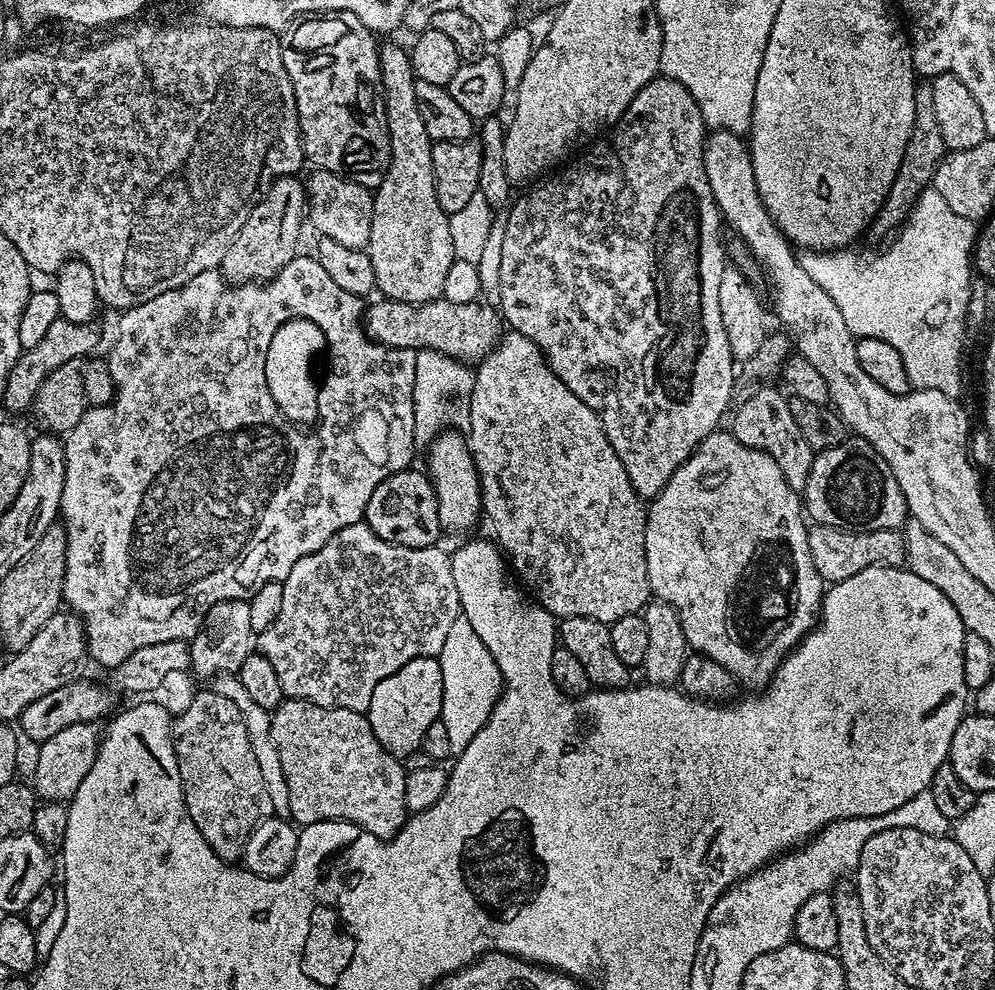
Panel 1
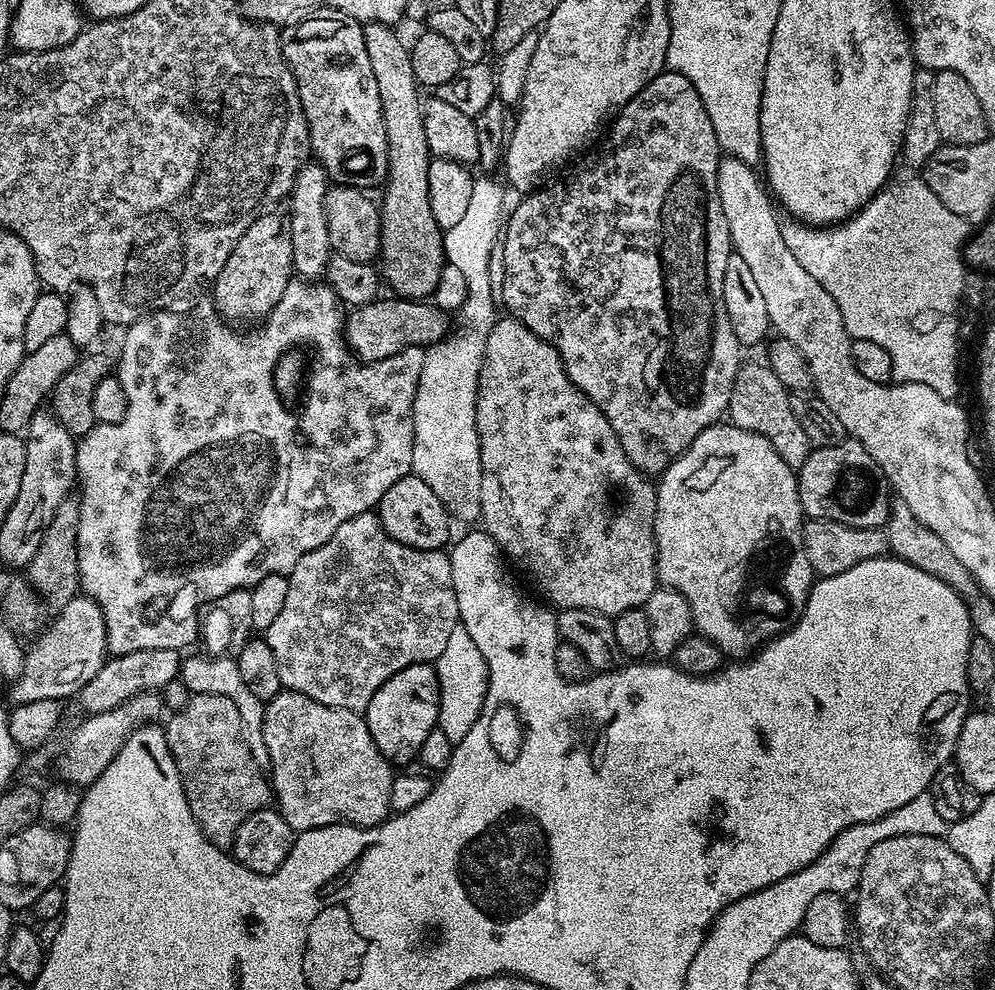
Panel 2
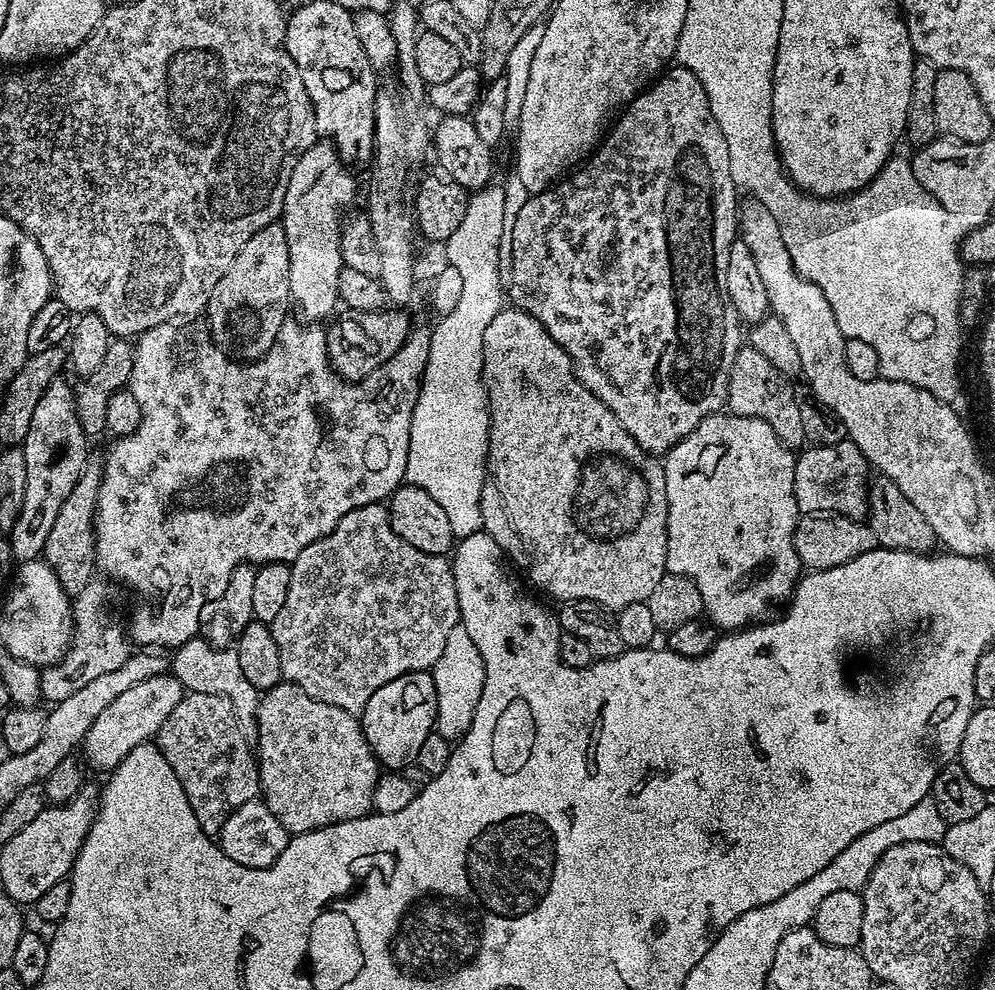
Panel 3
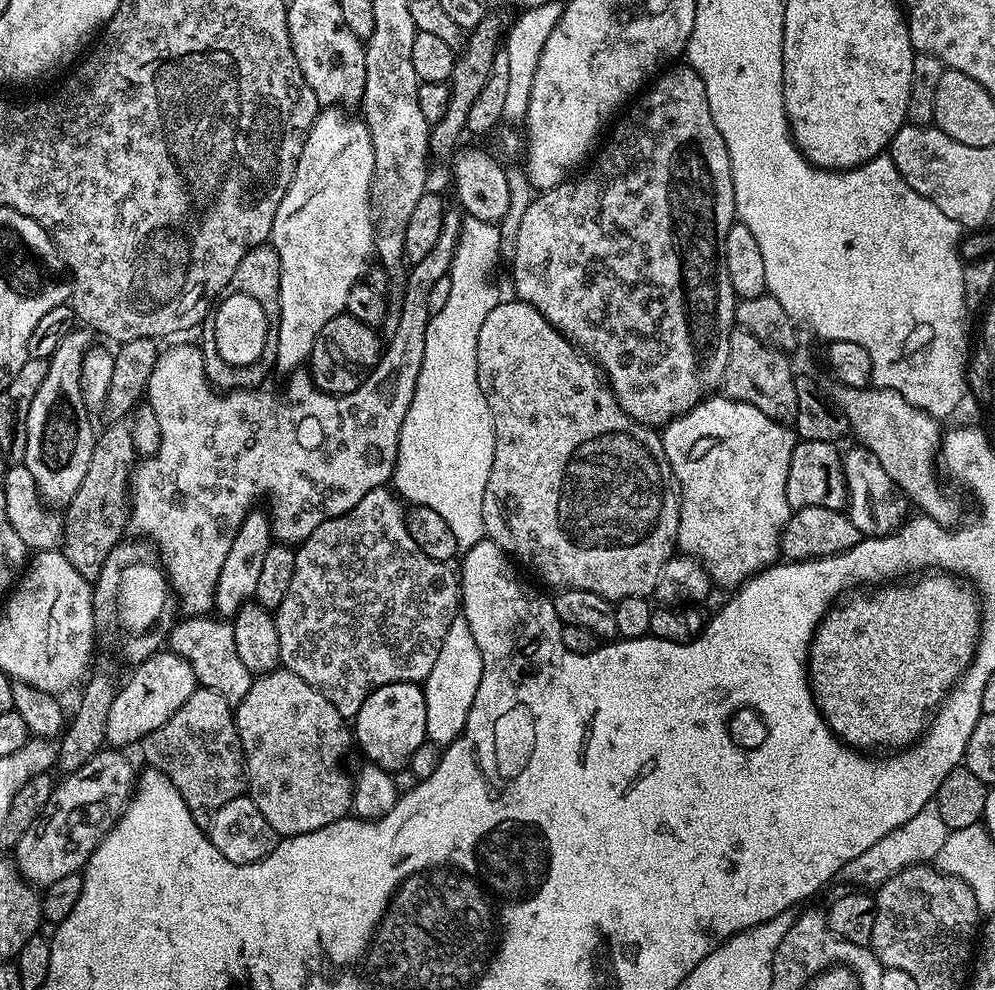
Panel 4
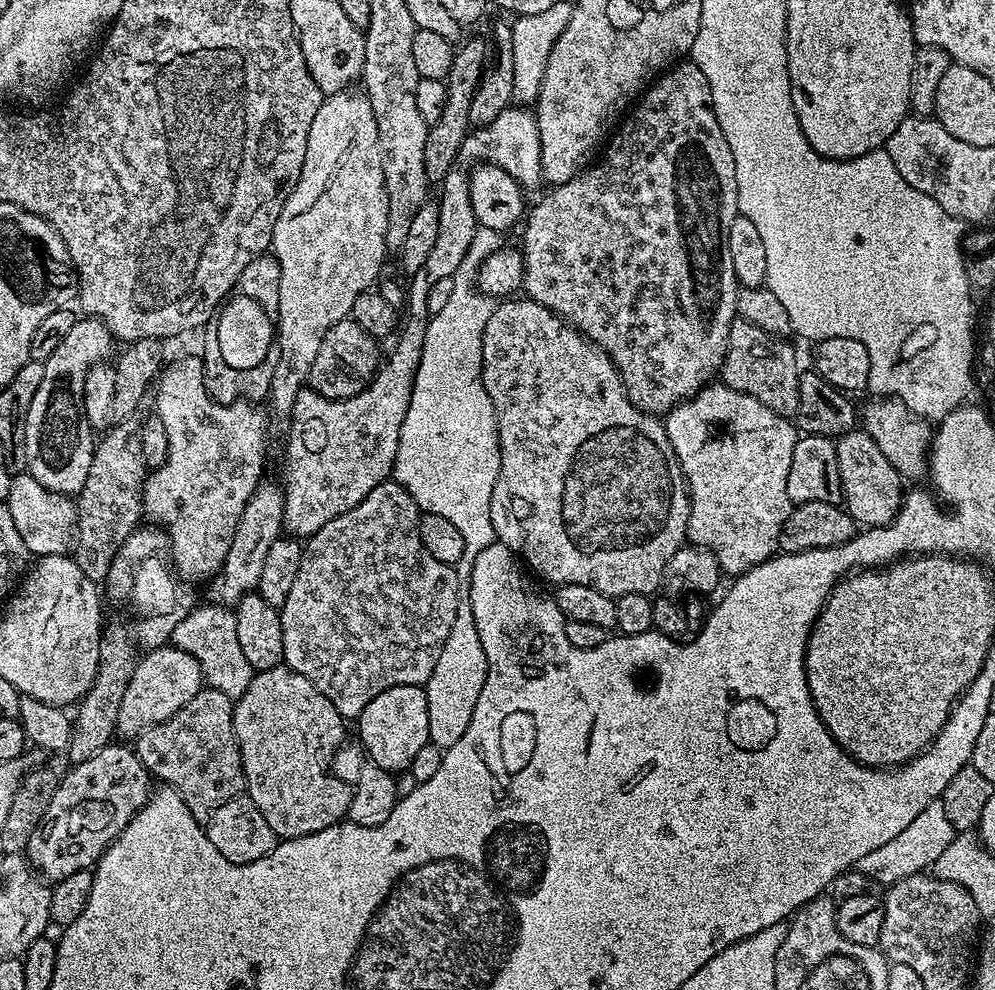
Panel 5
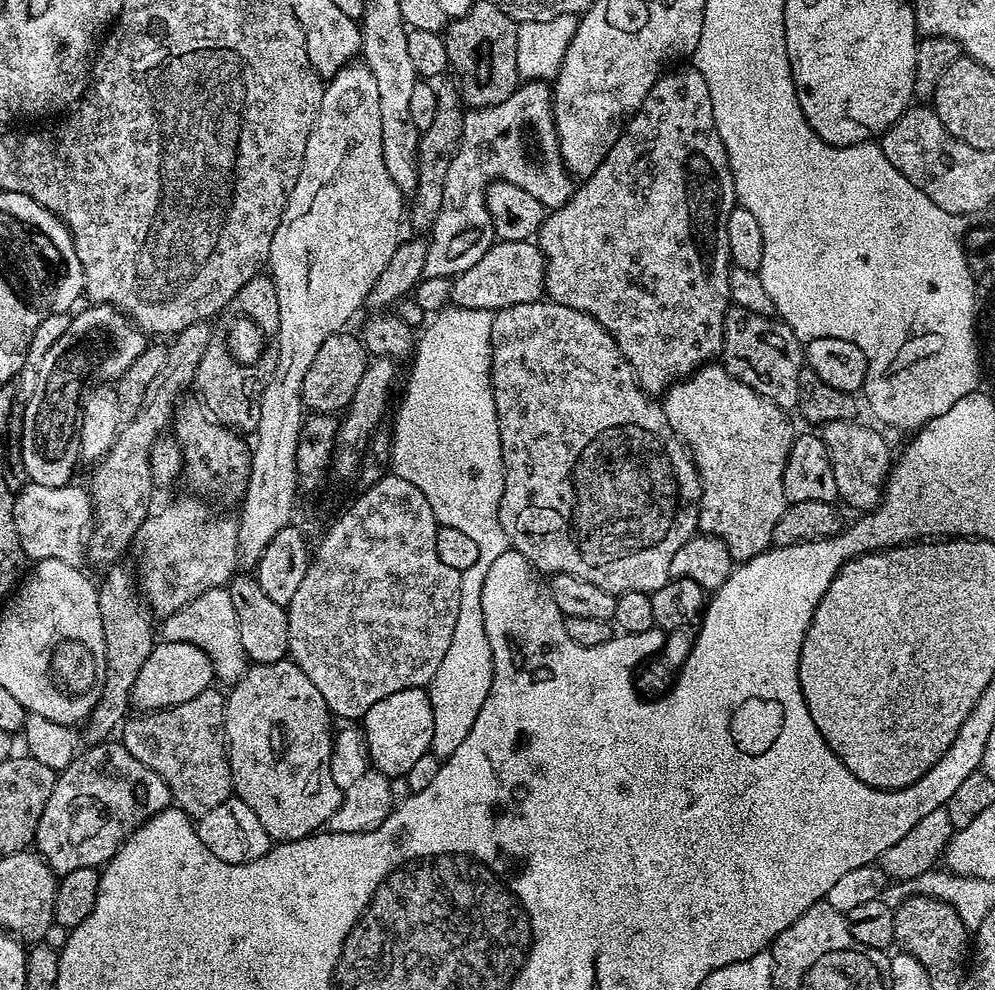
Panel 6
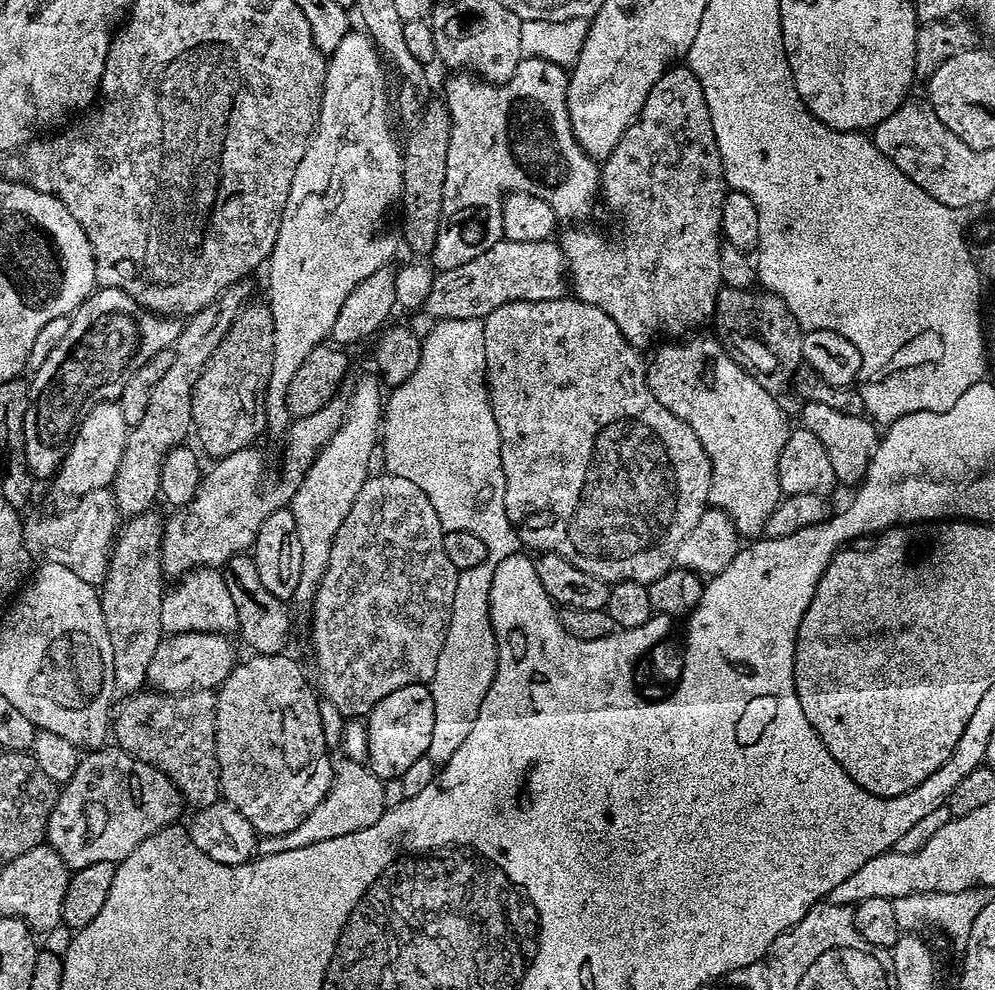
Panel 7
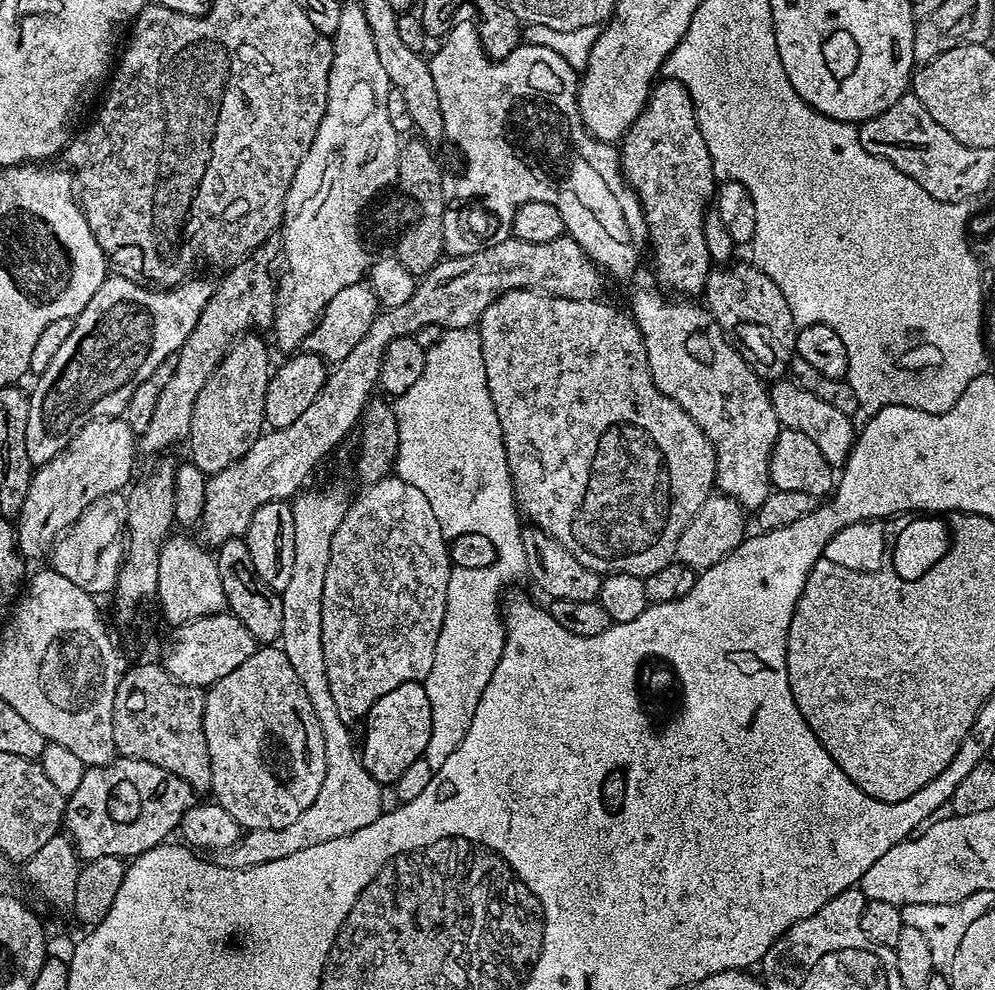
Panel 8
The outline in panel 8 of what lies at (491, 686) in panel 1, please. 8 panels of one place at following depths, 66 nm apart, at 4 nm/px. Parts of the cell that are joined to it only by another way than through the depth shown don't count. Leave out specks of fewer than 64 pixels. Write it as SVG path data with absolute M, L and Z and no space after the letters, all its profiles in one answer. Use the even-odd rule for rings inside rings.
M497 562L478 570L453 567L450 574L442 634L438 634L438 646L434 646L434 666L422 682L426 698L430 698L430 742L426 742L422 758L433 770L462 746L462 738L474 722L482 690L486 690L486 682L490 682L494 666L502 658L505 632L500 591L511 582L512 567L511 563Z

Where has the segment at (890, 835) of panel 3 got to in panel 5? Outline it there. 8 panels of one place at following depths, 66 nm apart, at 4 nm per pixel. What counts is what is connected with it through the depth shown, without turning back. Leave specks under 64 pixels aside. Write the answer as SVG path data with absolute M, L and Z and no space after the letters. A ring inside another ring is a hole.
M940 799L935 800L926 806L926 810L922 810L922 814L918 814L918 818L914 818L914 822L910 822L910 826L906 826L906 830L902 830L902 834L890 838L890 842L884 846L878 846L878 850L870 850L866 858L856 863L855 871L863 874L865 881L871 883L873 880L876 884L884 884L883 886L897 884L902 878L916 876L931 869L932 864L942 858L942 850L950 846L953 835L950 818L946 818L942 802Z

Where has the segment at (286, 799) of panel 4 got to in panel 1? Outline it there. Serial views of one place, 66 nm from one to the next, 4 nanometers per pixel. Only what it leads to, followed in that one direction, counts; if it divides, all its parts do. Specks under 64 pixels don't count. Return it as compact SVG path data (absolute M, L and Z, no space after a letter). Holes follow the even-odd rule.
M286 698L277 708L271 709L271 714L270 738L274 738L274 746L278 746L282 774L286 774L286 786L290 790L291 819L297 825L345 820L380 840L391 840L400 831L410 815L406 804L408 772L400 765L403 763L385 750L378 738L374 738L374 730L370 730L365 713L345 708L323 708L308 700Z

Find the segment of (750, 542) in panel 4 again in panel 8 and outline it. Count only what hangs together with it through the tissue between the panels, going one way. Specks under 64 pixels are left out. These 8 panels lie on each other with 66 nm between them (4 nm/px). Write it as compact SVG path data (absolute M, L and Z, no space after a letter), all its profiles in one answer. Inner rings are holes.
M655 291L638 293L632 300L632 308L630 307L631 315L639 326L640 333L644 335L646 358L654 386L658 386L666 398L678 402L678 406L682 406L682 410L686 410L686 414L698 422L706 438L710 438L716 451L715 487L723 495L737 500L745 510L760 508L762 502L766 502L766 498L774 491L770 478L770 454L782 427L778 422L778 414L774 414L769 389L765 381L744 361L728 335L718 326L716 317L703 303L692 298L667 300L663 291Z

